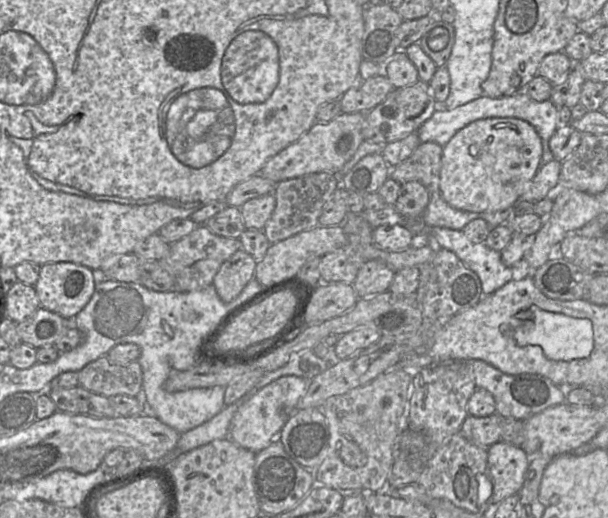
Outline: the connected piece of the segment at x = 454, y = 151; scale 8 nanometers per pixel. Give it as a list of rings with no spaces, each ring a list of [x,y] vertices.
[[[512,117],[479,119],[459,130],[443,147],[440,193],[453,208],[467,212],[495,212],[513,207],[525,186],[540,169],[543,147],[535,128],[528,122]]]

